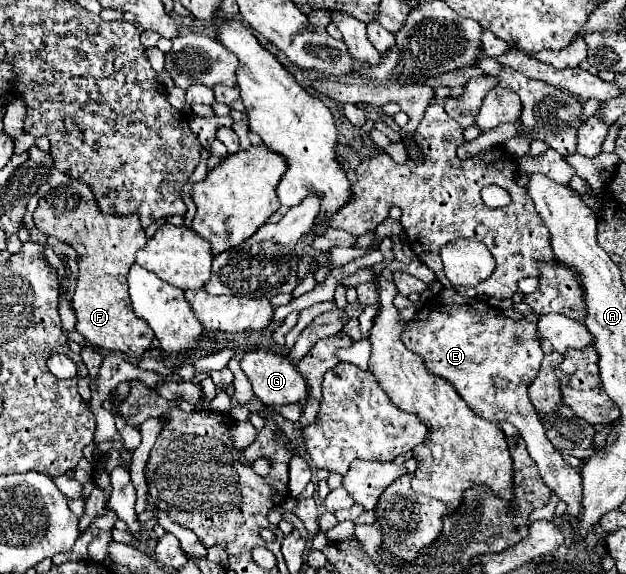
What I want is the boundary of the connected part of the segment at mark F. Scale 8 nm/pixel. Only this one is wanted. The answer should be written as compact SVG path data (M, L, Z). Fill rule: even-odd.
M71 180L63 186L51 188L45 198L39 200L33 212L35 226L53 236L77 252L77 286L71 296L77 314L77 332L87 338L87 342L101 350L123 352L129 358L139 358L151 348L153 332L139 320L131 308L127 292L127 272L135 264L135 254L145 246L147 238L139 224L139 216L107 216L99 212L97 200L93 198L87 184ZM97 228L97 232L95 232Z

